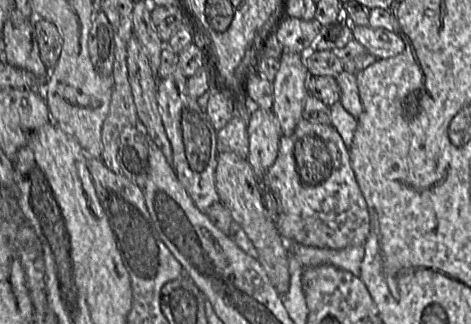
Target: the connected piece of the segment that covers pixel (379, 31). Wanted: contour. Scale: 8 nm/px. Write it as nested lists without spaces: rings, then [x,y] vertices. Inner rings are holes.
[[[355,25],[352,31],[354,39],[378,59],[394,57],[405,49],[402,37],[388,29]]]

